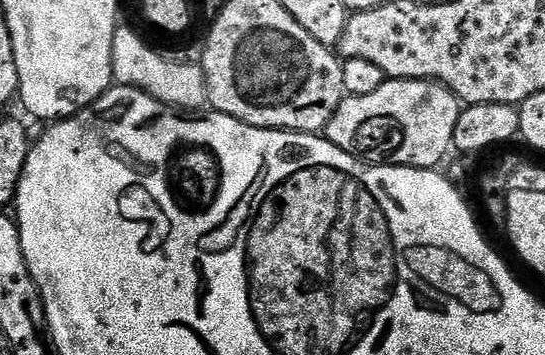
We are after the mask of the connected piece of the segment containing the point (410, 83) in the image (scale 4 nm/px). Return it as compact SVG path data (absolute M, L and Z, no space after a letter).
M386 78L375 93L367 97L354 95L342 99L341 104L325 126L323 135L330 143L343 149L349 155L362 159L365 163L386 167L423 167L433 169L437 162L453 147L455 125L459 121L463 104L451 89L447 89L435 79L390 79Z

